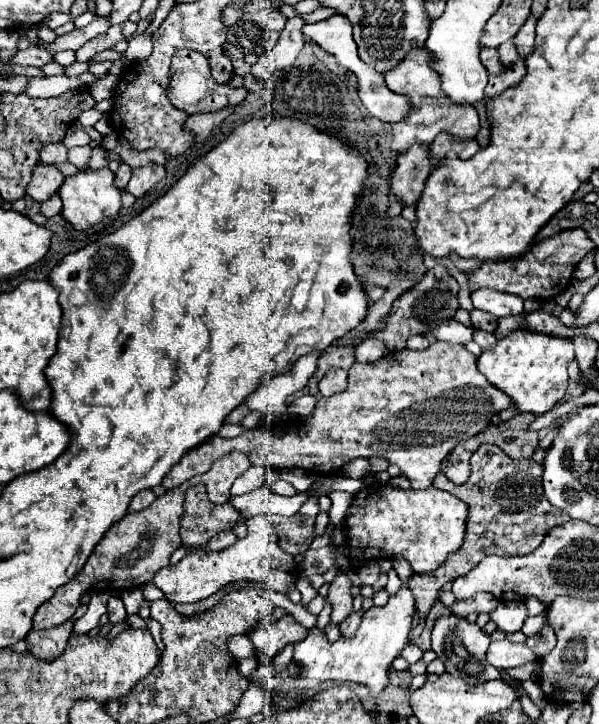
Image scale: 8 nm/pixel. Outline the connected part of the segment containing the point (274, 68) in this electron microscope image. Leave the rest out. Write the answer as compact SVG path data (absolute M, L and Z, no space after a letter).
M301 16L287 18L287 26L279 36L279 42L273 50L263 52L253 66L253 70L244 77L243 87L250 92L257 92L265 85L265 82L272 81L278 70L283 70L294 65L297 54L301 52L305 38L301 28L307 22Z

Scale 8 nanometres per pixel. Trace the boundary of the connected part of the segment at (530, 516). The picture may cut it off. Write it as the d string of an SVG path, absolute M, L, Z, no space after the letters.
M481 444L481 448L471 456L471 476L465 484L455 486L447 476L437 474L433 486L447 490L463 500L469 506L469 516L461 548L451 552L437 570L411 576L415 606L421 620L427 618L437 592L447 582L453 582L457 576L467 574L485 556L509 558L531 554L535 548L539 548L551 528L561 526L569 520L569 514L561 508L551 506L551 502L543 494L543 464L537 464L533 458L513 460L493 444Z

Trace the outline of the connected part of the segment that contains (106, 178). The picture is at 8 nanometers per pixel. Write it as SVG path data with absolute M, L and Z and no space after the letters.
M85 168L79 170L77 174L65 178L63 186L59 188L59 196L63 200L63 216L69 220L77 230L87 230L89 226L101 222L103 218L115 214L121 208L121 192L113 184L113 172L105 168Z

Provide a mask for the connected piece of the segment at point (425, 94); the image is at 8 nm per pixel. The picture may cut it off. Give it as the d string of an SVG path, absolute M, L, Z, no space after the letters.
M413 46L407 52L407 56L393 70L385 72L385 84L393 92L405 94L411 100L409 118L405 118L403 122L393 124L393 144L391 144L393 154L401 154L417 142L419 144L423 144L423 142L431 144L433 138L443 130L453 132L455 136L461 136L461 138L475 138L475 134L479 130L477 110L471 104L453 102L441 90L441 76L435 70L435 64L437 64L437 60L435 60L433 52L429 52L425 46Z

